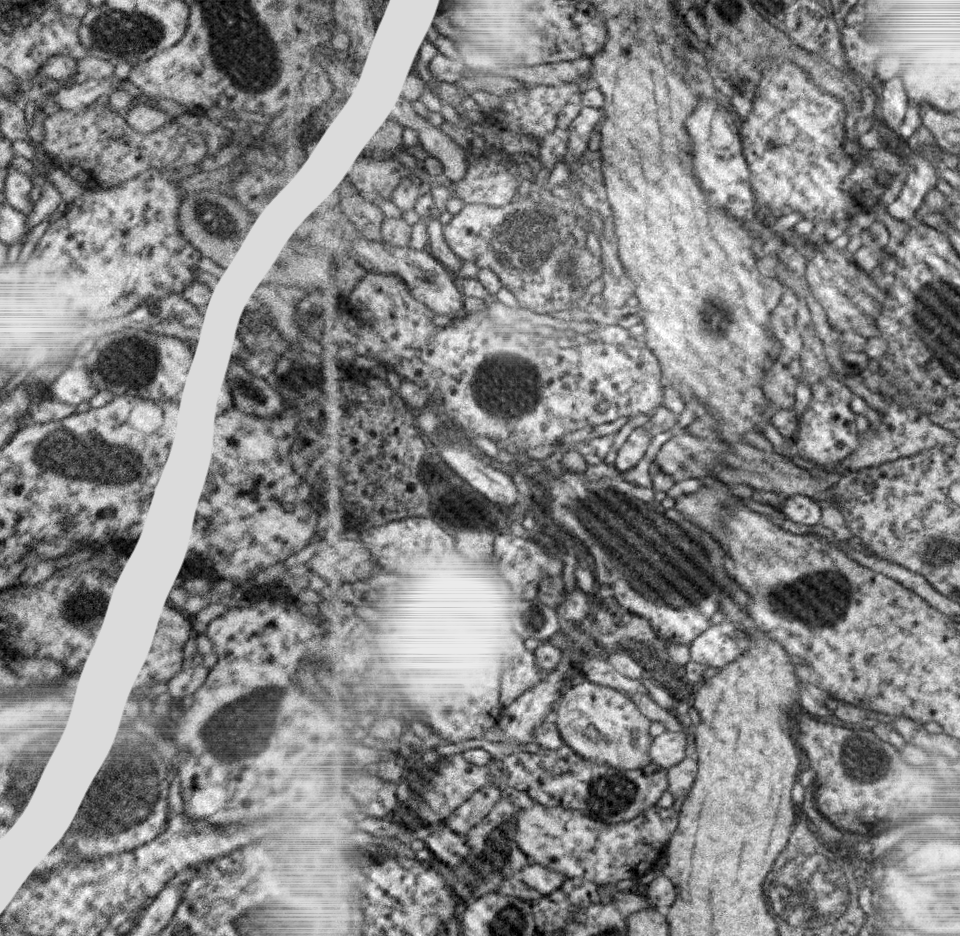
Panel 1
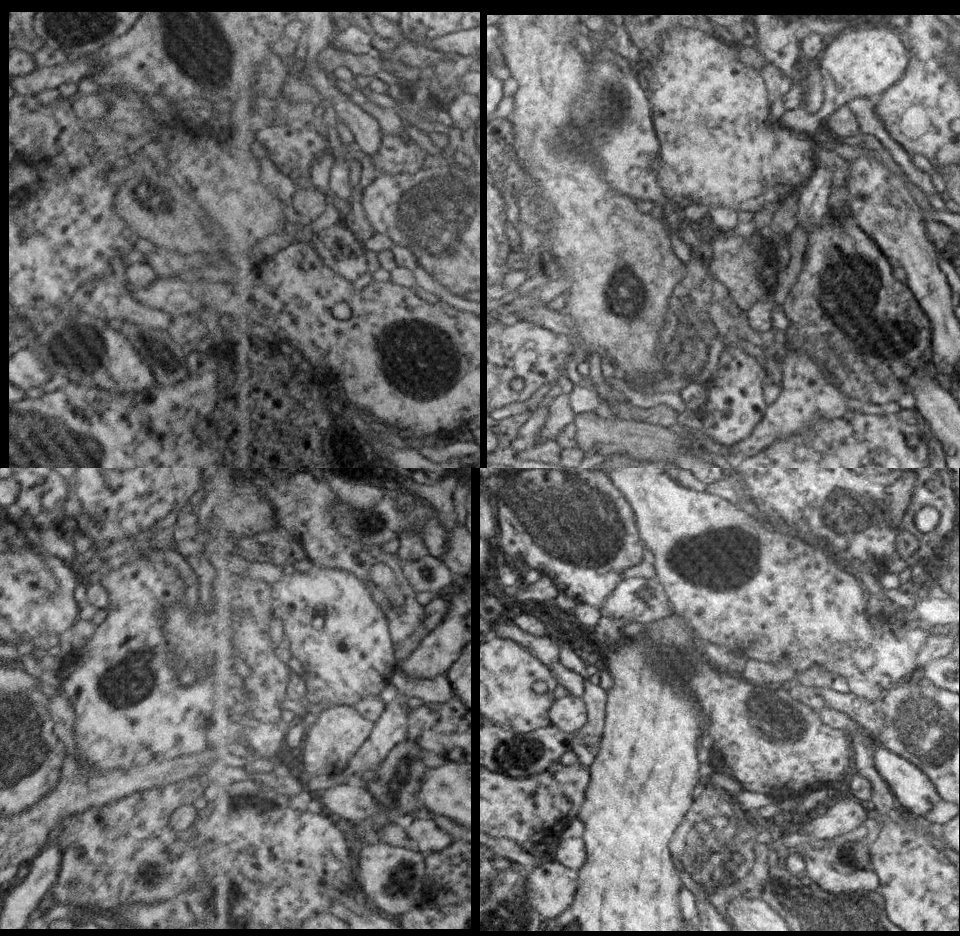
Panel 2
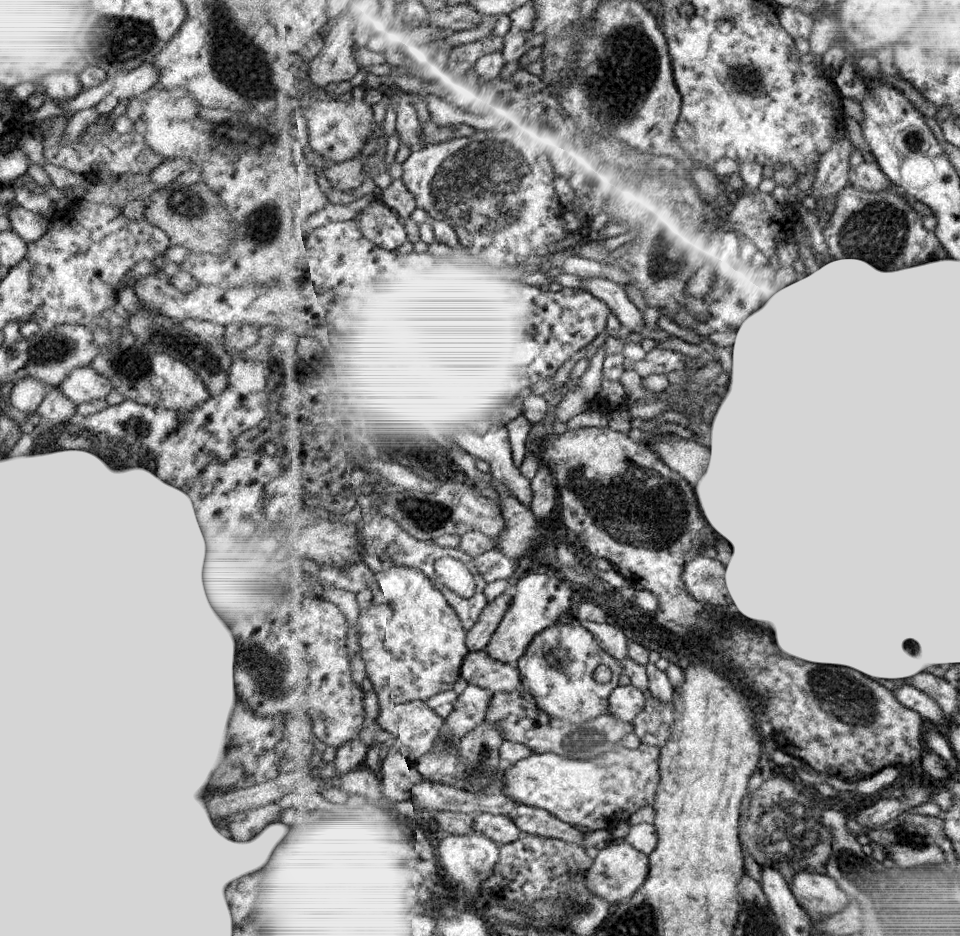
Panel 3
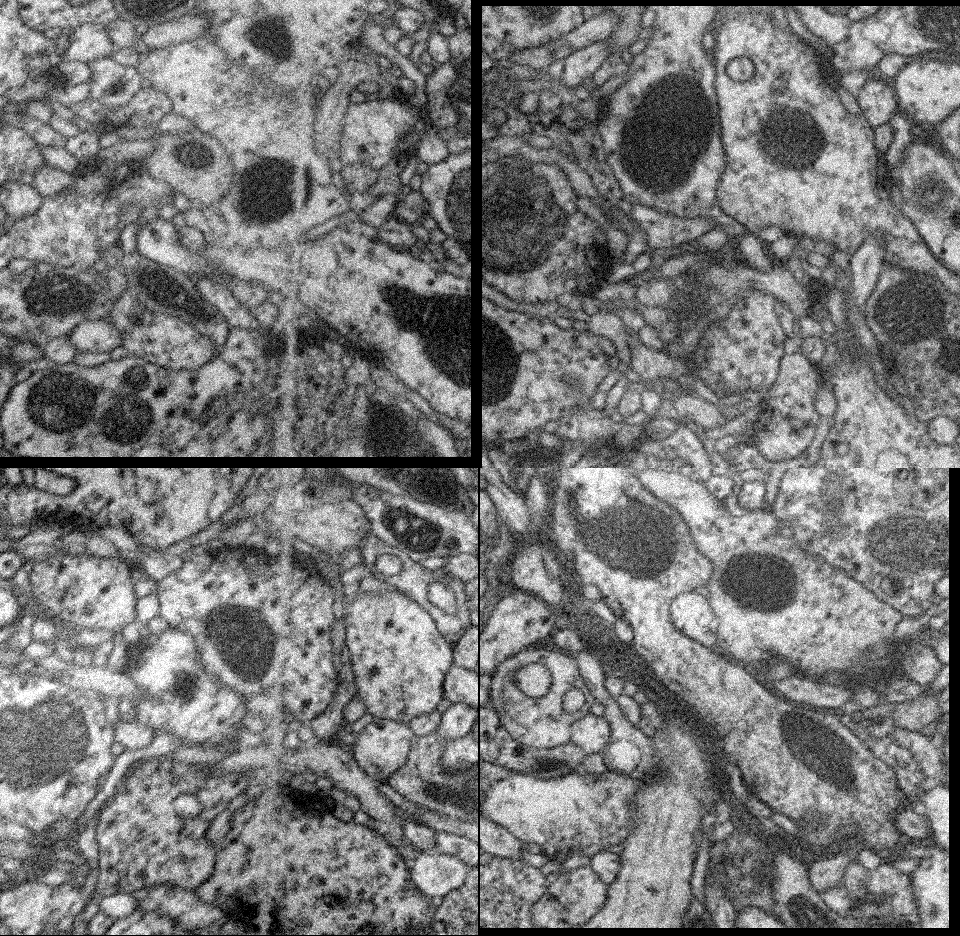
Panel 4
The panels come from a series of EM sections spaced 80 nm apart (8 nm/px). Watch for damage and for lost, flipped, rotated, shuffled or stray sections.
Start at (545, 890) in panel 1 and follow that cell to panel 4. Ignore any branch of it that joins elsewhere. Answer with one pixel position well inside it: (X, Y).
(451, 844)

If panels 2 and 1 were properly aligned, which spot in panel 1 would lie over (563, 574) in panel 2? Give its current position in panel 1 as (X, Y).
(659, 615)

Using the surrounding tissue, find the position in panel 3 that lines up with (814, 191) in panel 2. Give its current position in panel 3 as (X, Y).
(839, 140)

